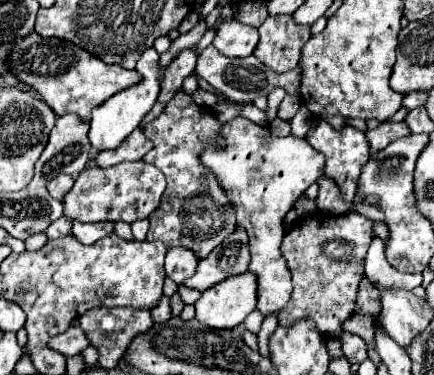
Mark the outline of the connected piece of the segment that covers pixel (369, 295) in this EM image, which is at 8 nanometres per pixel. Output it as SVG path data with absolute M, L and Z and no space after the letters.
M365 275L361 279L361 283L359 283L355 313L371 315L371 317L377 317L377 313L379 313L379 293Z

